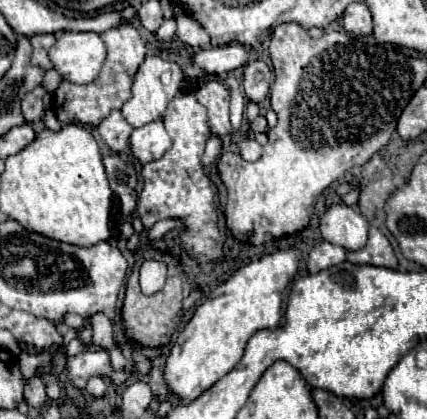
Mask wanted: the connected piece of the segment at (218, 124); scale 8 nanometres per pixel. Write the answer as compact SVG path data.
M208 81L198 89L196 97L208 109L208 125L212 133L218 137L230 135L232 125L230 125L230 111L228 111L228 105L230 105L228 87L218 81Z

